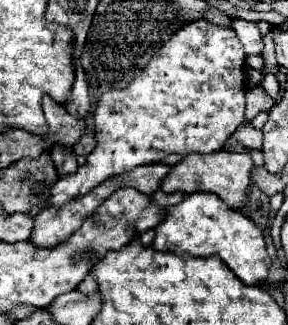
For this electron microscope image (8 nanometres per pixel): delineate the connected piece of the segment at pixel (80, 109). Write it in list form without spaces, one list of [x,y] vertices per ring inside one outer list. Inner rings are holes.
[[[74,58],[74,70],[76,70],[76,80],[70,90],[70,100],[64,106],[66,106],[66,110],[70,110],[72,116],[88,116],[90,114],[88,84],[86,84],[86,74],[84,74],[78,58]]]

